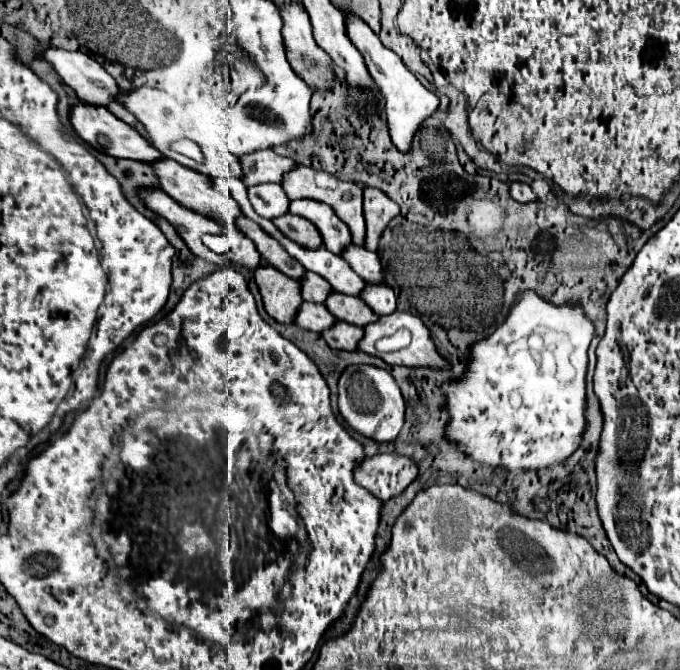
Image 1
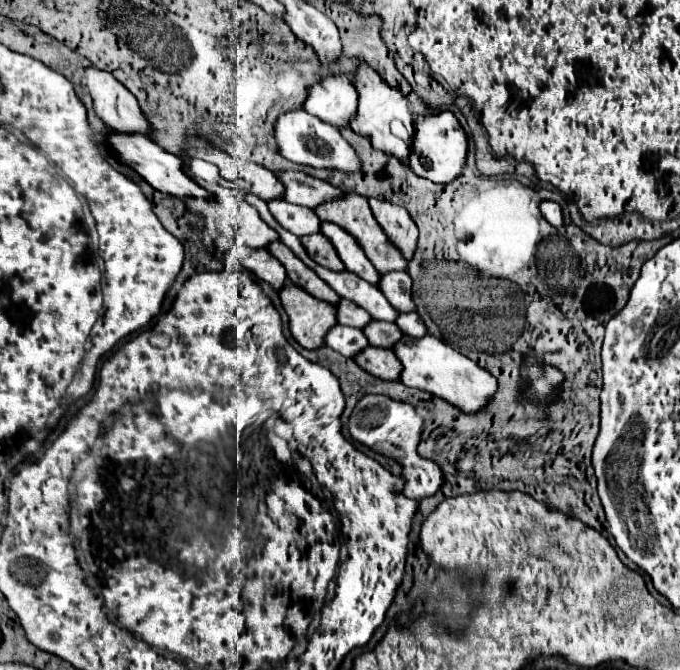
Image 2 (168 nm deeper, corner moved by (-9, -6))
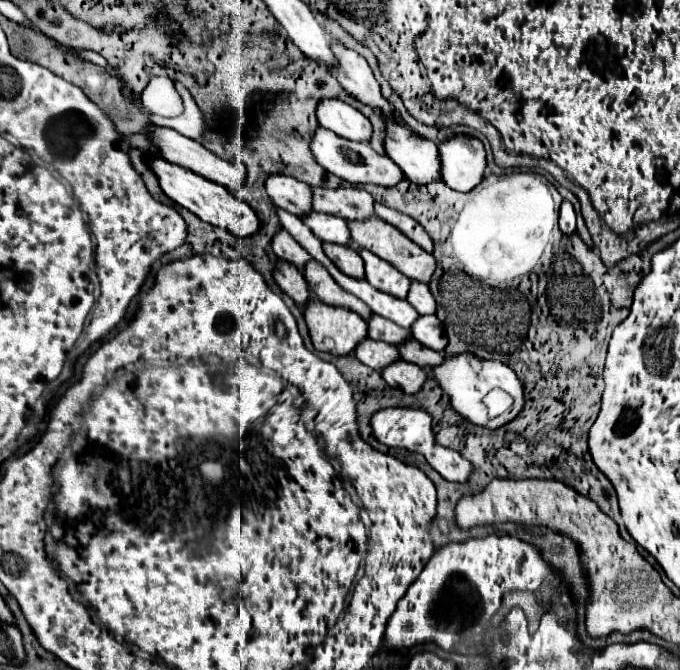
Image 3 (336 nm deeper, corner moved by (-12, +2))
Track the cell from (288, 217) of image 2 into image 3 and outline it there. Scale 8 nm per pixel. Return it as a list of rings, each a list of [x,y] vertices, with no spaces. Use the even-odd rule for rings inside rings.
[[[312,211],[302,219],[316,237],[320,237],[324,243],[336,243],[336,245],[350,245],[350,229],[344,219],[324,215],[318,211]]]

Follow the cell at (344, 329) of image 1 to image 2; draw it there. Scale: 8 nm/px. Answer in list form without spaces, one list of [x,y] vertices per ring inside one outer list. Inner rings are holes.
[[[367,345],[361,353],[355,355],[355,361],[359,367],[363,367],[367,373],[371,373],[379,379],[389,379],[389,381],[399,379],[401,363],[391,349]]]

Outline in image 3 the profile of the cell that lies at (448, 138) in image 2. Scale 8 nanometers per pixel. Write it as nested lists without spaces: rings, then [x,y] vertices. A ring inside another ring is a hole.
[[[458,135],[438,145],[442,161],[442,181],[454,191],[468,193],[482,183],[486,173],[486,151],[478,139]]]

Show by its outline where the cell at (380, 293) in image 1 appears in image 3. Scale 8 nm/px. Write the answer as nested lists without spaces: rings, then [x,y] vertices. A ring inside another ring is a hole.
[[[436,315],[418,317],[418,321],[412,325],[412,333],[428,349],[444,351],[446,345],[448,345],[448,339],[446,339],[446,333],[444,333],[444,325]]]

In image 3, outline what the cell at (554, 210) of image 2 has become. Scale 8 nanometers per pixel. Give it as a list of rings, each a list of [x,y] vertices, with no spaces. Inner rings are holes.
[[[564,201],[560,207],[560,231],[564,235],[572,235],[576,231],[576,213],[572,203]]]

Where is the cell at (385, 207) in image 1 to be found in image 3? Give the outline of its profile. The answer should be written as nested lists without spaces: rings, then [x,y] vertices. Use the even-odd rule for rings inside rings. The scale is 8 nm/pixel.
[[[376,203],[376,215],[378,215],[380,219],[384,219],[386,223],[394,225],[396,229],[400,229],[410,241],[414,241],[416,245],[420,245],[424,251],[428,251],[428,253],[434,251],[434,241],[432,241],[430,235],[422,229],[422,225],[420,225],[418,221],[414,221],[412,217],[408,217],[408,215],[404,215],[404,213],[398,213],[398,211],[390,209],[390,207],[384,207],[384,205],[380,205],[380,203]]]

